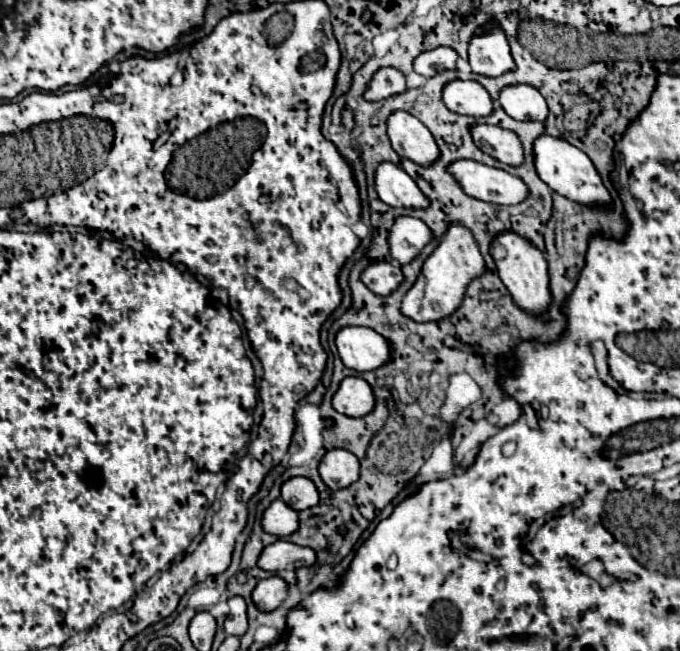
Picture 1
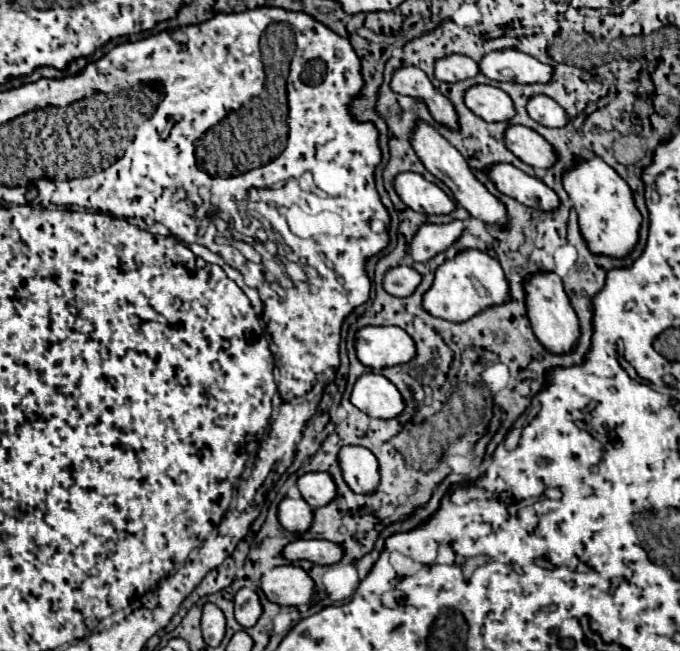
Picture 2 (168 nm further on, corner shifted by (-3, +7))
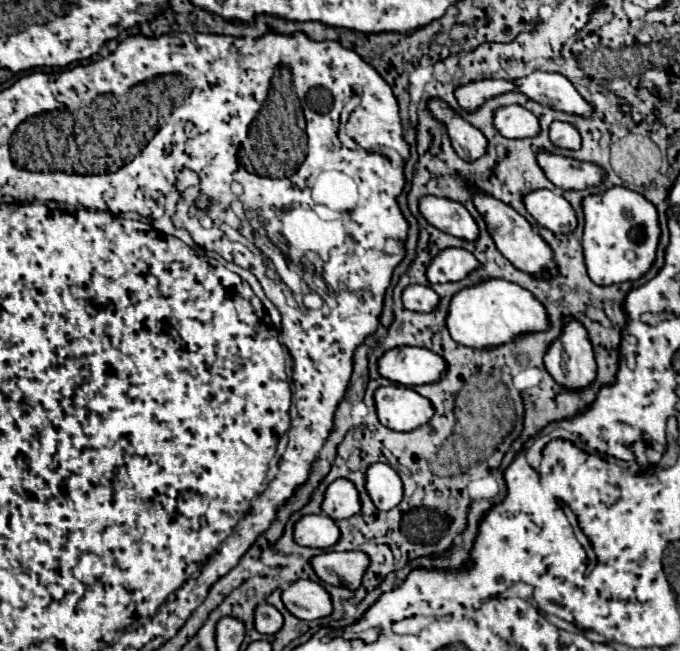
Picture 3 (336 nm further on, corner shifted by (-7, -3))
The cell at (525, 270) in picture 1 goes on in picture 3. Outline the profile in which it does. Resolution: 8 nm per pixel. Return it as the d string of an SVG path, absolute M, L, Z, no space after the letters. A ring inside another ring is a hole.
M564 316L562 334L548 346L544 366L566 388L584 388L596 376L596 362L586 328L572 316Z

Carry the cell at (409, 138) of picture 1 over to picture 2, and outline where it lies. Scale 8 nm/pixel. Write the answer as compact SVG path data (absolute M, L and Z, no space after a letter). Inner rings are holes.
M418 120L416 130L412 134L412 146L414 146L414 152L418 154L418 158L424 162L426 170L432 172L438 180L442 180L454 192L458 206L466 208L474 218L478 218L486 224L508 228L508 210L504 210L504 204L488 192L488 188L472 174L468 162L464 162L464 156L446 138L442 138L432 126Z

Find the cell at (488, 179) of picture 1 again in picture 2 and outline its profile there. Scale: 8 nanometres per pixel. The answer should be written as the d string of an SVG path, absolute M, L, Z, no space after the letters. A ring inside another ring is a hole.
M494 164L490 166L488 174L502 194L512 196L524 206L544 212L552 212L560 206L560 198L552 188L548 188L542 180L524 174L512 164Z

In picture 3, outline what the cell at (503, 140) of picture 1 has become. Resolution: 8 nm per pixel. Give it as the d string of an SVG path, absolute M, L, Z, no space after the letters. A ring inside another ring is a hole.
M540 150L536 154L538 166L544 170L546 178L562 190L584 190L586 186L598 186L602 180L600 168L590 162L580 162L568 156Z

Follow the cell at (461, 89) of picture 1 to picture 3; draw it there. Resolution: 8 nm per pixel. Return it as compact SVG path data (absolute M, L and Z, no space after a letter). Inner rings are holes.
M500 106L494 112L494 128L504 138L530 138L540 132L538 120L522 106Z

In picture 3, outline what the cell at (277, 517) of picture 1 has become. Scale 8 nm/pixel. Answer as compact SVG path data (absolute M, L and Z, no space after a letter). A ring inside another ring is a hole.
M324 514L302 516L294 524L294 542L310 548L330 548L340 538L336 522Z

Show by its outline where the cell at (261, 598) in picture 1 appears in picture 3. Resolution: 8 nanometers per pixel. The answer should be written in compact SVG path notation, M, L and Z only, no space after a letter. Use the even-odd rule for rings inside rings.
M312 580L292 582L282 590L282 602L292 616L302 620L324 618L332 612L330 594L322 588L322 584Z

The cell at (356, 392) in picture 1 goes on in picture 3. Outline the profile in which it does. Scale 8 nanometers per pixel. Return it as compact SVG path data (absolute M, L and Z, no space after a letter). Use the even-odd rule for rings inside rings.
M380 386L374 392L376 416L382 426L390 430L410 432L426 424L434 410L426 398L406 386Z

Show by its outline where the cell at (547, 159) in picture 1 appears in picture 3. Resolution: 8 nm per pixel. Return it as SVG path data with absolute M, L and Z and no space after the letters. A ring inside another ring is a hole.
M612 186L602 194L590 194L582 200L584 210L584 260L588 276L598 286L610 286L626 280L638 280L654 262L660 238L660 226L654 204L644 196L624 188Z

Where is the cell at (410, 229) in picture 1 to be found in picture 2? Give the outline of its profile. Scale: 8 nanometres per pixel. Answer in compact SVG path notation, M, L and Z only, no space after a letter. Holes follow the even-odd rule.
M454 220L450 224L424 224L410 244L410 256L414 262L428 262L436 254L448 250L460 236L464 224Z

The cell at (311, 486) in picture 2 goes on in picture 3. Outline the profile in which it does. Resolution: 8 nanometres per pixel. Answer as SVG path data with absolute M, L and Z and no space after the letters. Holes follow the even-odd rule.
M344 478L334 480L324 492L324 500L322 500L320 508L332 520L350 518L360 510L358 492L356 492L356 488L352 488L352 482L344 480Z

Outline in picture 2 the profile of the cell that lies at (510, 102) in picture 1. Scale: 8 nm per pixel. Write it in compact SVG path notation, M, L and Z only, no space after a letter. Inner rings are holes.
M534 96L534 98L530 98L526 110L528 110L530 118L534 118L542 126L562 128L562 126L568 124L566 110L560 104L556 104L552 98L548 98L548 96Z

